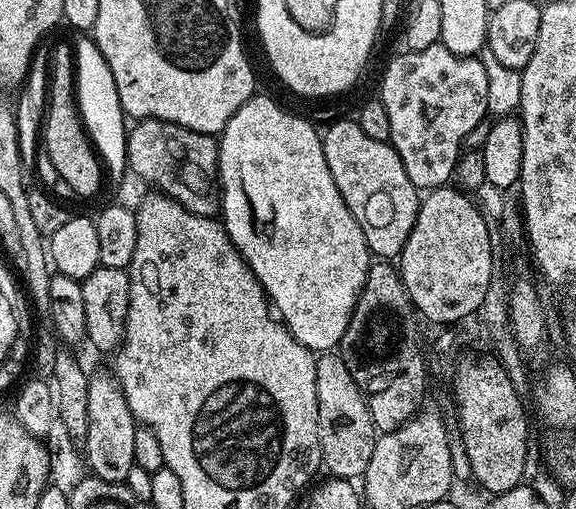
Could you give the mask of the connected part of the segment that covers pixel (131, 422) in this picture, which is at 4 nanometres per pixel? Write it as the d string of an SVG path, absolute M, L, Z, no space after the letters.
M111 371L89 375L87 414L88 433L84 436L84 446L82 442L87 471L106 482L124 482L130 468L136 466L134 430L138 427L138 421L130 410L120 381Z

